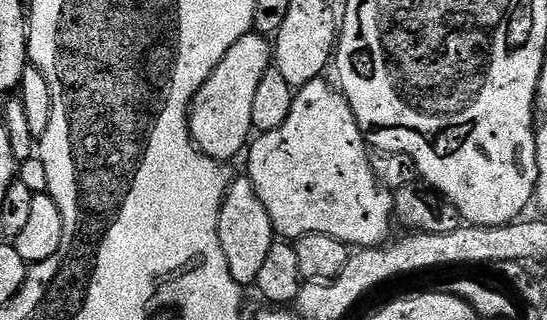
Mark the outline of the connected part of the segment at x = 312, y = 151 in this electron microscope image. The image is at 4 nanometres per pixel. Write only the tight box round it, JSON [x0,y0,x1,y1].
[245,78,394,250]

